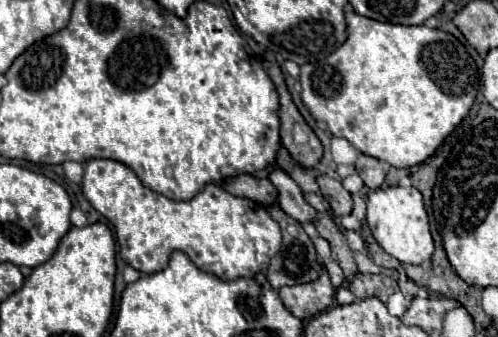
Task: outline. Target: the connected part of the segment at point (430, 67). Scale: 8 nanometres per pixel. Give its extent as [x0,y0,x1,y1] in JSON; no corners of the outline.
[300,8,480,168]

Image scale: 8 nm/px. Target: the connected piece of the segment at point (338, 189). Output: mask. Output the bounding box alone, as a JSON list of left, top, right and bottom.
[316,174,354,218]

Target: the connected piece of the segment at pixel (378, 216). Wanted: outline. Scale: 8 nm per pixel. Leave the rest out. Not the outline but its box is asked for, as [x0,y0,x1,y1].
[366,186,434,264]

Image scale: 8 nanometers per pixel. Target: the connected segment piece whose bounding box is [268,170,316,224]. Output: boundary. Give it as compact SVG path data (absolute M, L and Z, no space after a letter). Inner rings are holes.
M274 170L270 176L270 182L276 186L278 190L278 204L280 208L294 220L298 220L300 224L306 224L314 218L316 210L304 202L302 198L302 190L298 188L298 184L282 170Z

